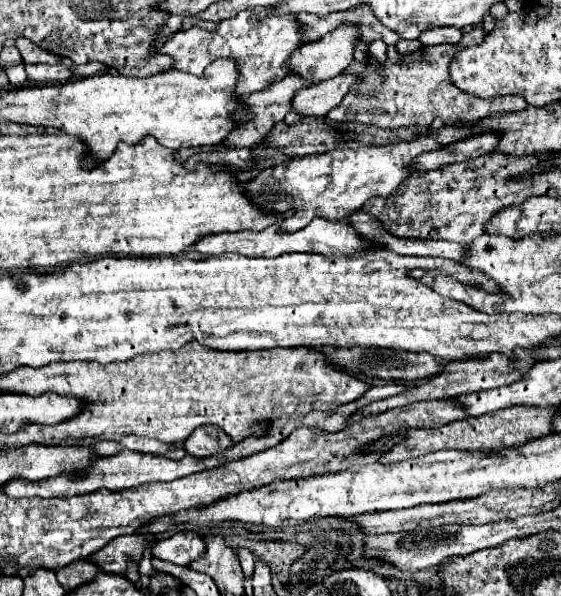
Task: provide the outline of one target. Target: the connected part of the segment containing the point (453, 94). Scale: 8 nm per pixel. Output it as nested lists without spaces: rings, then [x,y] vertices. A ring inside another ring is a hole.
[[[480,27],[464,33],[458,45],[434,45],[422,47],[410,55],[400,55],[396,47],[386,49],[386,61],[378,63],[372,55],[366,55],[364,61],[352,61],[344,73],[352,73],[358,77],[358,83],[346,93],[338,107],[334,107],[328,117],[336,123],[340,121],[358,121],[366,125],[376,125],[382,129],[398,129],[408,125],[430,125],[434,117],[440,117],[446,125],[452,123],[476,123],[488,115],[500,111],[520,111],[528,103],[522,97],[492,97],[488,101],[480,97],[472,97],[460,89],[456,89],[448,75],[448,65],[458,53],[458,49],[478,45],[484,39],[484,31]]]

